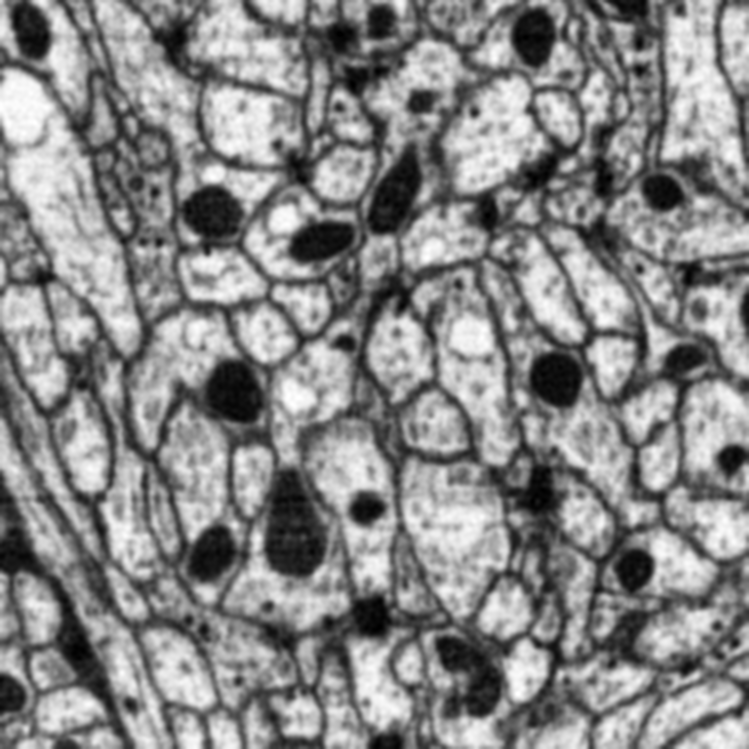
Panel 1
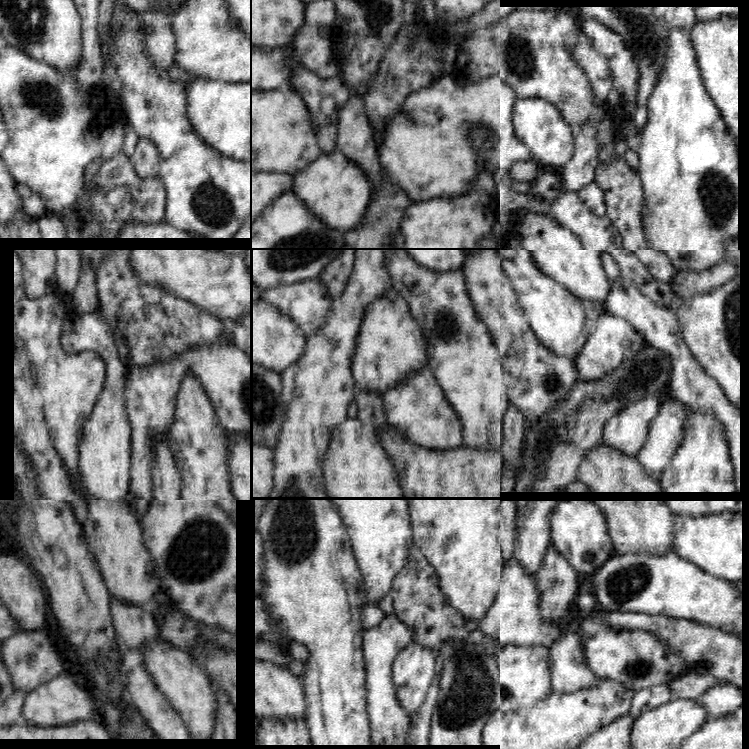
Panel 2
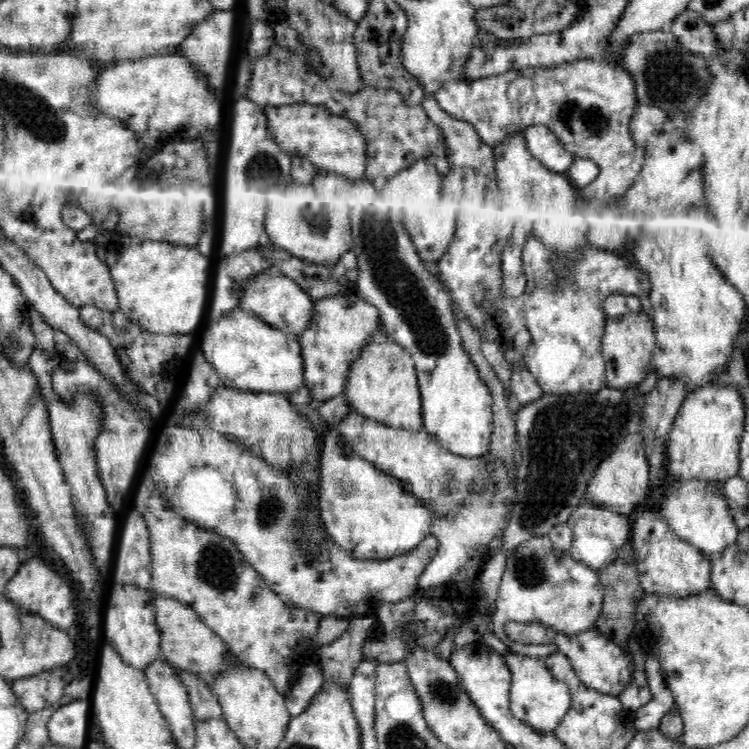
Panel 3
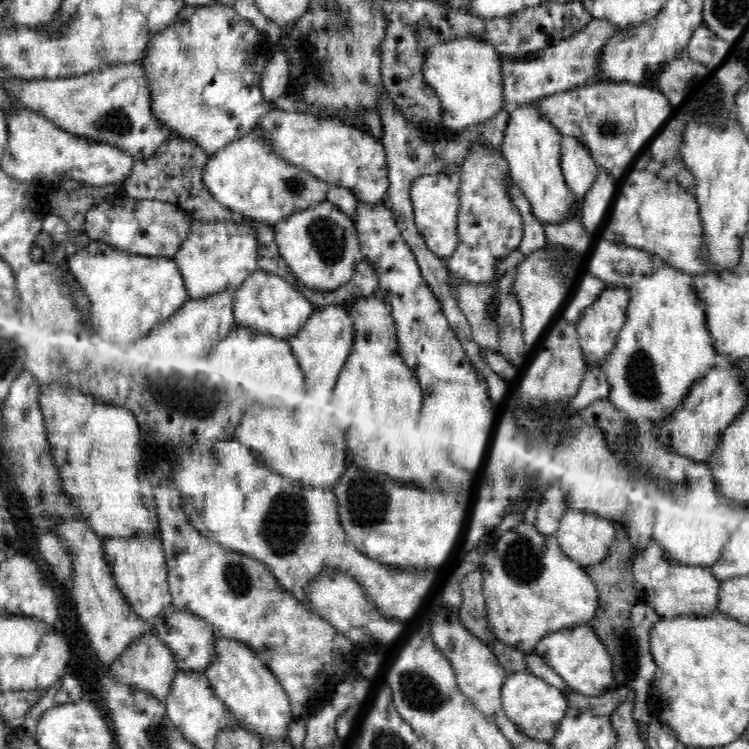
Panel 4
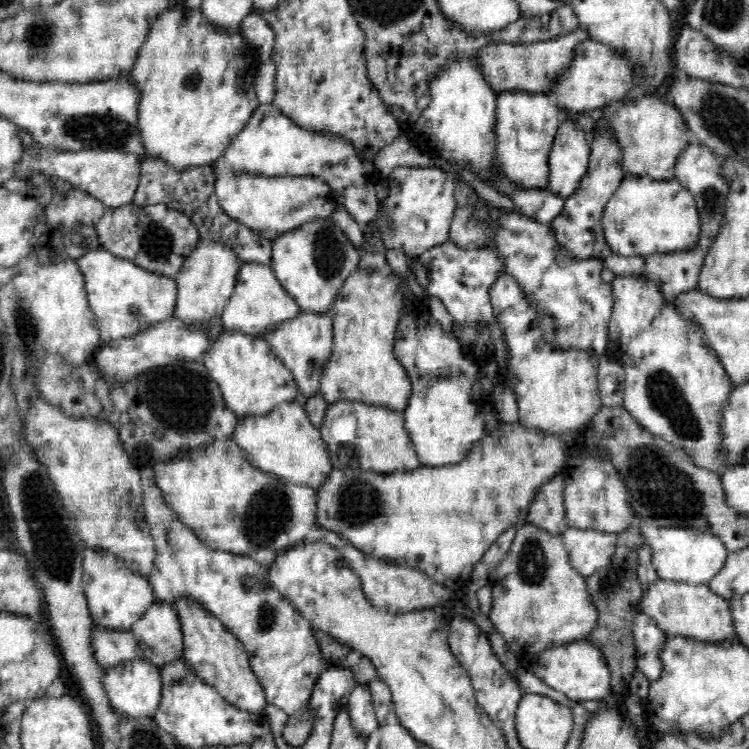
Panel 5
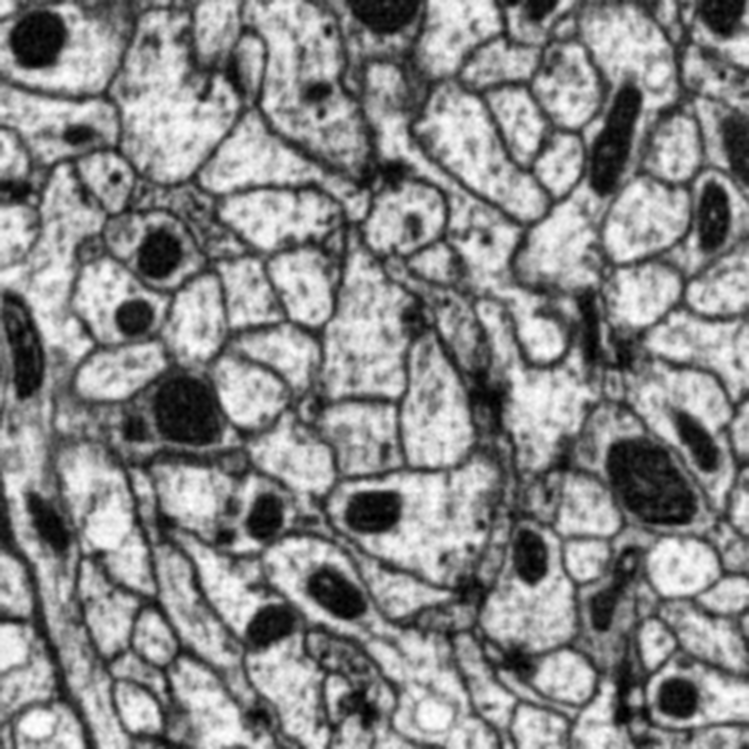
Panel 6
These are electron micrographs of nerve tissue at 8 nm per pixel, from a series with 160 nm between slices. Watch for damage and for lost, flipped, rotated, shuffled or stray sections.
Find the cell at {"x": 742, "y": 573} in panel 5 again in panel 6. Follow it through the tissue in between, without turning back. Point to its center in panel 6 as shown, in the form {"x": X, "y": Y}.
{"x": 734, "y": 594}

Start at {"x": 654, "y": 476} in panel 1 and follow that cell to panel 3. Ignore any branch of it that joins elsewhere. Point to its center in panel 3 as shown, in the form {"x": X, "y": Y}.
{"x": 704, "y": 443}

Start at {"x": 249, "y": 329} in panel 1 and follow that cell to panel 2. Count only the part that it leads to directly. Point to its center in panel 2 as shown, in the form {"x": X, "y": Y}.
{"x": 263, "y": 335}

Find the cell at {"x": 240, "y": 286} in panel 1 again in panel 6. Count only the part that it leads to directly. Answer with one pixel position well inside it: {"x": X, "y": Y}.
{"x": 117, "y": 309}

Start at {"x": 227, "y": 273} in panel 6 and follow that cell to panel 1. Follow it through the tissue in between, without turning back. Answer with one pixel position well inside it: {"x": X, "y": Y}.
{"x": 309, "y": 305}

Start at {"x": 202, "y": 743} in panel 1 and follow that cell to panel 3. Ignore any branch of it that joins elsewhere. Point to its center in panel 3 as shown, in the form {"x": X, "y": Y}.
{"x": 173, "y": 698}

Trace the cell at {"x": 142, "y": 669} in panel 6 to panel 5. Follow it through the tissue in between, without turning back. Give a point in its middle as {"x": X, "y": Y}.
{"x": 111, "y": 648}

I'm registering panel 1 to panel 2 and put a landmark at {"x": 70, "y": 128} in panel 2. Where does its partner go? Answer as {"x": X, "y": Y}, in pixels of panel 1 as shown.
{"x": 70, "y": 140}

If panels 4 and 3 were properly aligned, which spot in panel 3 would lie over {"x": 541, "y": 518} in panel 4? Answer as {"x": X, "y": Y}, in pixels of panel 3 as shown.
{"x": 553, "y": 525}

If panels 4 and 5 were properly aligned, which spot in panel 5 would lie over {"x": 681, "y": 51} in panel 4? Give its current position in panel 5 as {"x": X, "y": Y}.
{"x": 678, "y": 47}

